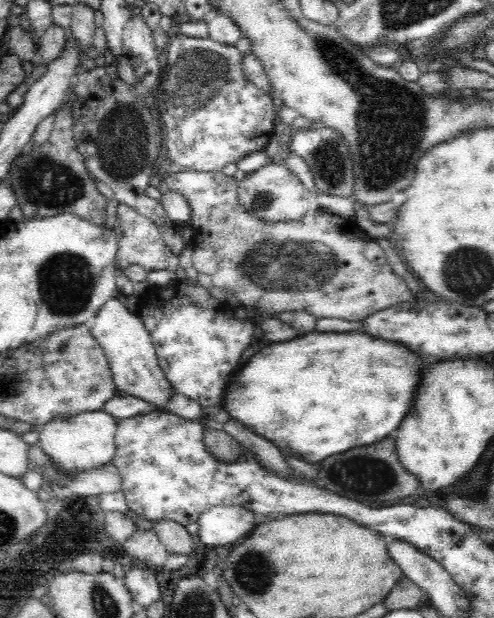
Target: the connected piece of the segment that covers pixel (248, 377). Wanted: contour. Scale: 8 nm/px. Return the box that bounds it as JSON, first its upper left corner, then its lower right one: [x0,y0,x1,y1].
[222,332,421,462]

